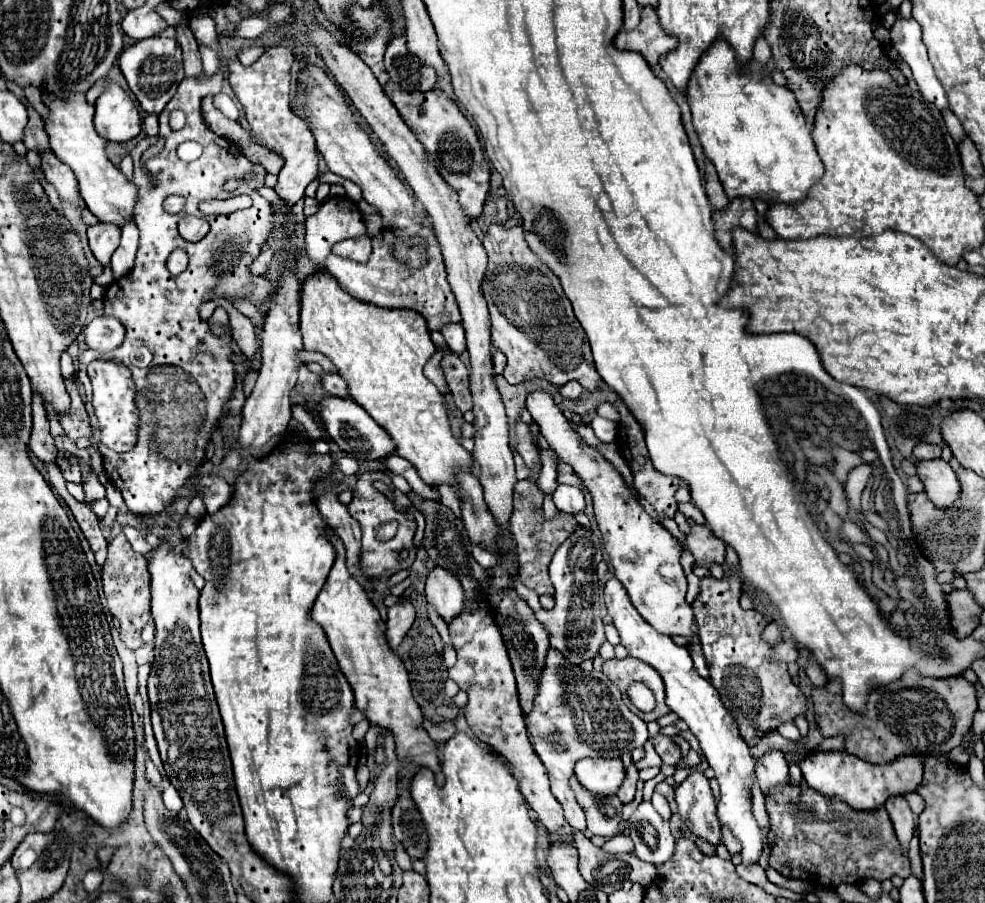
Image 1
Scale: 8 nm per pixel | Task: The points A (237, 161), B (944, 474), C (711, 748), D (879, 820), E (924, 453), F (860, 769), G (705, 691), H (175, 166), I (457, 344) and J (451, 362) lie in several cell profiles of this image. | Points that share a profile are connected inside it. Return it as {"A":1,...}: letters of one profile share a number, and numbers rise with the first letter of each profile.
{"A":1,"B":2,"C":3,"D":4,"E":5,"F":6,"G":3,"H":1,"I":7,"J":8}

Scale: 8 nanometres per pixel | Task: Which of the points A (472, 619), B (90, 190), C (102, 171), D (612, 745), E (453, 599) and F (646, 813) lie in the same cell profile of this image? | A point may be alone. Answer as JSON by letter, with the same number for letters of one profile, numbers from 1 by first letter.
{"A":1,"B":2,"C":2,"D":3,"E":4,"F":5}

